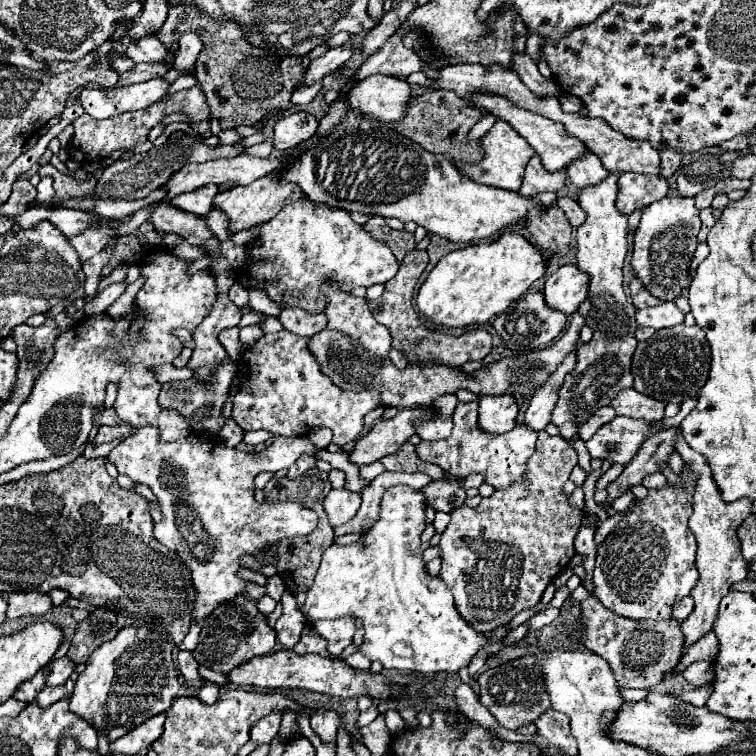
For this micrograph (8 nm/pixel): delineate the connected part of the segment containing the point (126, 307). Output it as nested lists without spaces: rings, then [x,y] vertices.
[[[140,276],[136,282],[132,282],[132,284],[126,288],[126,292],[108,308],[108,314],[110,314],[114,320],[118,320],[122,314],[128,314],[128,312],[130,312],[134,300],[136,300],[136,294],[138,294],[138,290],[142,288],[142,284],[144,284],[144,276]]]

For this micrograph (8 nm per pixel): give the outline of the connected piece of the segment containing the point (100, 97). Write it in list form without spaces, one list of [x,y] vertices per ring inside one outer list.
[[[154,78],[142,84],[130,84],[124,88],[114,90],[88,90],[80,92],[80,104],[84,106],[86,114],[92,118],[104,120],[112,116],[120,116],[124,112],[148,108],[150,104],[158,102],[168,94],[170,82],[164,78]]]

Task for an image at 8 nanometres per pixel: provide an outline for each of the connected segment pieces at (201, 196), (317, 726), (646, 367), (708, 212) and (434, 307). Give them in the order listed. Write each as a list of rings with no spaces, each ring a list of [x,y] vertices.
[[[208,184],[208,186],[200,188],[200,190],[190,192],[190,194],[166,198],[166,202],[172,204],[174,208],[178,208],[178,210],[184,210],[188,214],[194,214],[194,216],[202,218],[202,216],[206,216],[210,212],[210,204],[212,204],[212,198],[216,194],[218,194],[216,185]]]
[[[318,708],[310,714],[310,726],[322,738],[322,742],[336,742],[338,724],[340,724],[340,716],[334,710]]]
[[[676,324],[672,328],[662,328],[646,342],[638,342],[638,348],[632,356],[632,376],[634,390],[652,396],[662,402],[682,404],[686,398],[696,398],[704,382],[708,380],[710,370],[710,346],[706,334],[700,326]]]
[[[712,208],[702,210],[702,212],[700,212],[700,218],[702,218],[702,228],[700,228],[700,232],[698,232],[698,242],[706,242],[706,236],[708,236],[710,228],[712,228],[714,222],[716,222],[716,218],[712,216]]]
[[[504,232],[494,242],[472,244],[446,254],[418,290],[418,310],[442,328],[484,324],[504,312],[546,272],[542,252],[518,232]]]

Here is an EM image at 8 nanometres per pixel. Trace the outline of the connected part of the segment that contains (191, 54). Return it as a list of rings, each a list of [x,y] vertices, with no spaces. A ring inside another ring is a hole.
[[[184,32],[180,38],[178,38],[178,54],[176,54],[176,66],[178,70],[184,70],[184,68],[194,68],[196,64],[196,58],[202,50],[202,40],[198,34],[194,32]]]

